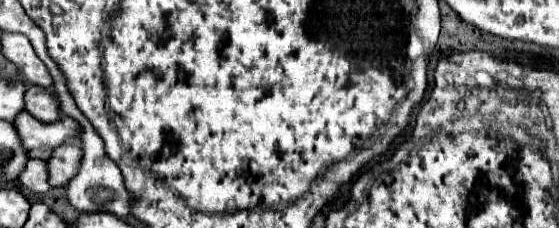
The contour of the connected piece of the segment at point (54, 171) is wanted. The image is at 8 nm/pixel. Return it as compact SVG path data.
M60 145L48 157L48 183L50 187L64 187L78 169L82 149L76 145Z

